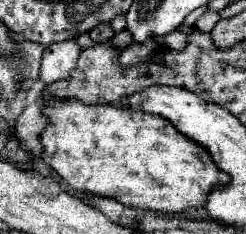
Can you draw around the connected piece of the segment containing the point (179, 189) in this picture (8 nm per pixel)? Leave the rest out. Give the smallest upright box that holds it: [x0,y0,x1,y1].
[40,99,228,213]

